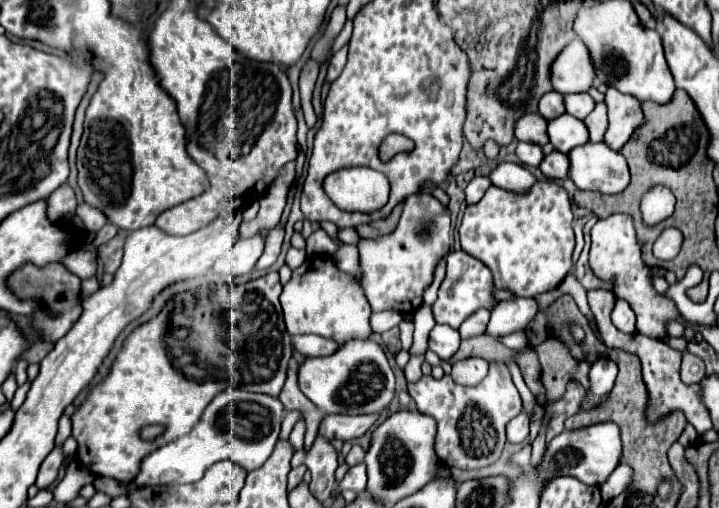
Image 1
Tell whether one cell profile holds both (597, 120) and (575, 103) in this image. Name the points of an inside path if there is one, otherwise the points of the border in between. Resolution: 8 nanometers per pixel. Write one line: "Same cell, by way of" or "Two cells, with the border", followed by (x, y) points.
Two cells, with the border (583, 120), (587, 118), (587, 116), (591, 114), (591, 112), (595, 109), (595, 100), (593, 100), (593, 97), (588, 93)

